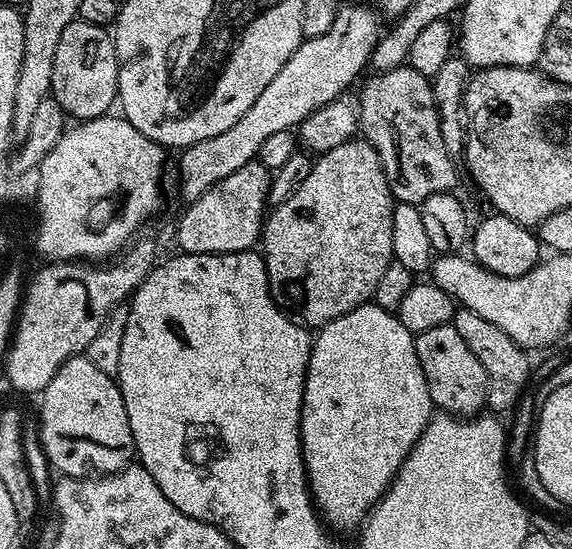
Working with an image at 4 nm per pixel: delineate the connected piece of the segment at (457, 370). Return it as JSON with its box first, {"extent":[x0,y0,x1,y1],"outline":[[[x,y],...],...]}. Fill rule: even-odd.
{"extent":[416,323,488,417],"outline":[[[451,323],[426,329],[426,333],[416,336],[416,352],[426,373],[426,385],[430,389],[433,408],[457,417],[476,417],[485,410],[488,402],[488,378],[478,357],[466,349],[466,341]]]}

